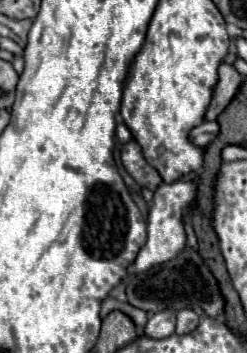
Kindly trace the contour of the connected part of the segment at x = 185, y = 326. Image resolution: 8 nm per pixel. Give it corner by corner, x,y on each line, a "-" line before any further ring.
184,308
178,312
178,322
176,322
176,334
188,334
192,332
200,322
200,316
190,310
190,308

